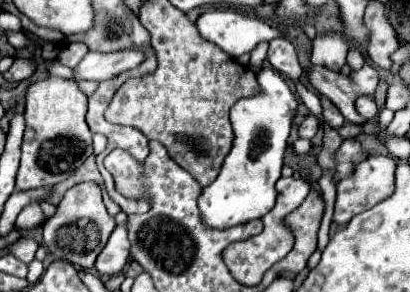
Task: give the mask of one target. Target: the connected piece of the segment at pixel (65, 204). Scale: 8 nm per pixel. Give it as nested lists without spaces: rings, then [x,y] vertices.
[[[78,183],[76,187],[68,189],[62,197],[62,203],[56,205],[56,213],[44,221],[44,245],[50,249],[50,253],[60,259],[72,263],[76,269],[88,271],[94,267],[94,261],[98,253],[104,249],[110,233],[114,231],[116,223],[114,217],[108,215],[102,193],[96,183]]]

